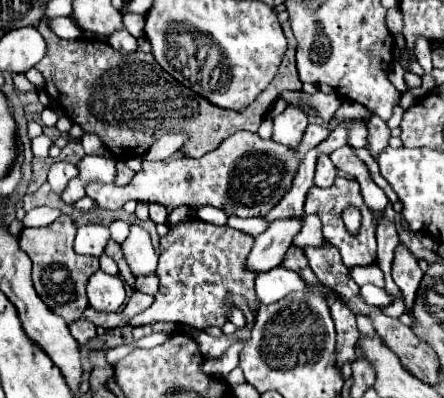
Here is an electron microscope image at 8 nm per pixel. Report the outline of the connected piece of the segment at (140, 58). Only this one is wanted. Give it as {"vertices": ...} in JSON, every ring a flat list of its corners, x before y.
{"vertices":[[285,21,285,37,289,47,277,69,277,75,267,85,267,89,243,111,227,111,209,105,201,95,185,89,169,73,165,73,153,59,153,53,133,53,119,55,109,43,97,39,59,39,43,23,39,23,39,33,45,37,47,53,37,63,37,69,45,77,45,91,59,103,65,115,77,123,85,133,95,133,107,151,117,161,127,161,131,157,141,157,147,153,151,143,161,137,161,133,189,133,191,141,187,145,211,145,211,151,221,145,235,131,257,131,259,123,265,119,269,105,283,91,301,91,301,81,295,69,295,49,297,41,291,33,289,21]]}

